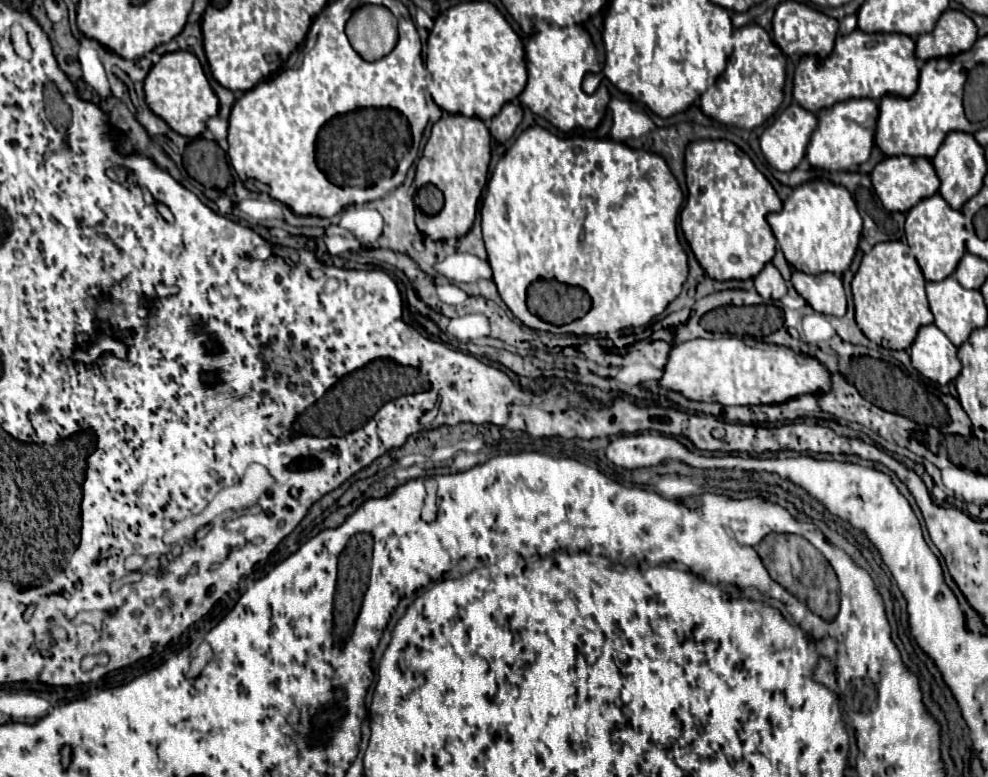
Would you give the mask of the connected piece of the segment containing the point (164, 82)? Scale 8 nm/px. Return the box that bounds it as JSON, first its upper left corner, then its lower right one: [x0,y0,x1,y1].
[145,51,219,139]

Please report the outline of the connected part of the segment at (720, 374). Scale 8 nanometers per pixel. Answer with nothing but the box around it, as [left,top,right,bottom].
[659,337,831,405]

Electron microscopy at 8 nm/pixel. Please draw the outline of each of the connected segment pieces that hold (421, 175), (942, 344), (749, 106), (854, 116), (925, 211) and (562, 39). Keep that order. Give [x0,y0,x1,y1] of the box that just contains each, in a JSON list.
[[414,113,491,241],[911,325,961,385],[701,23,785,129],[805,99,879,171],[904,193,965,281],[519,27,609,133]]

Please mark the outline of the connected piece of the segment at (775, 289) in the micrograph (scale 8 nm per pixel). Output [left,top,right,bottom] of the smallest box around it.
[753,263,787,301]

